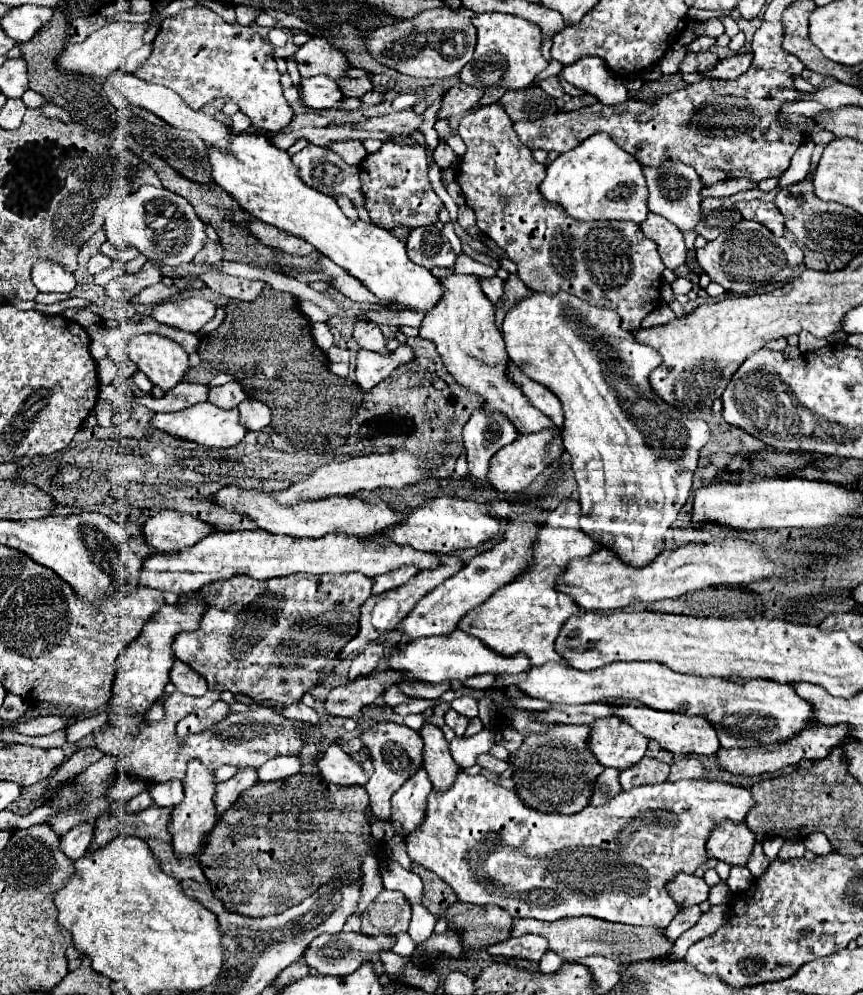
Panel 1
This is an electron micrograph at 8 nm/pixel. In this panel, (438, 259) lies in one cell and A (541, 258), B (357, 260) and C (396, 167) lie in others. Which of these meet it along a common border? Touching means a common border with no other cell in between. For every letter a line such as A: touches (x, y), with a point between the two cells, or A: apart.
A: apart
B: touches (414, 261)
C: touches (421, 226)

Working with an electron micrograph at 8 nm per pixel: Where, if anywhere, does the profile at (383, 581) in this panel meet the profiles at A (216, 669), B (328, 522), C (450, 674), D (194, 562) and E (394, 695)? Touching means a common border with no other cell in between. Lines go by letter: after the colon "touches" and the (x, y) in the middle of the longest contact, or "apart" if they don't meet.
A: touches (371, 586)
B: apart
C: apart
D: touches (396, 568)
E: apart

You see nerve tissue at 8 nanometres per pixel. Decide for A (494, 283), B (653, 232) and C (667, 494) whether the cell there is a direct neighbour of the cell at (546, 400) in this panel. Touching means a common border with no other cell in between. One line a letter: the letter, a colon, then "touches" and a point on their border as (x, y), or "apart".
A: apart
B: apart
C: touches (542, 385)

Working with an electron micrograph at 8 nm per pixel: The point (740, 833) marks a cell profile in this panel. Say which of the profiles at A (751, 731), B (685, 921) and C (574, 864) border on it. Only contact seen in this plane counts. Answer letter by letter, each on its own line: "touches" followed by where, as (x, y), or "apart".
A: apart
B: apart
C: touches (715, 826)

